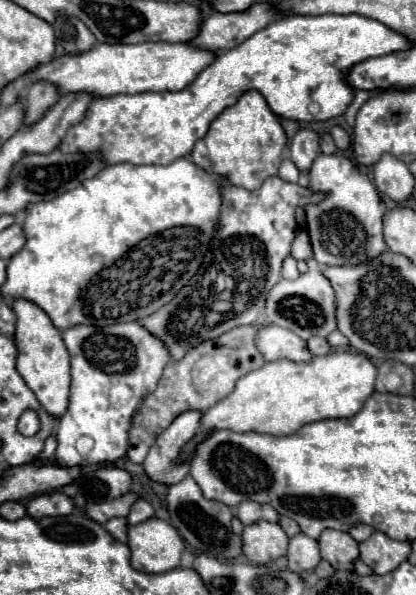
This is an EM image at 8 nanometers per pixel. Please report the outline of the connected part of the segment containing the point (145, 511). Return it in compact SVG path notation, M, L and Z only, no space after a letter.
M137 499L137 503L133 503L133 507L127 515L127 521L129 521L129 525L137 525L137 523L149 519L149 517L153 517L151 503L147 503L145 499Z

